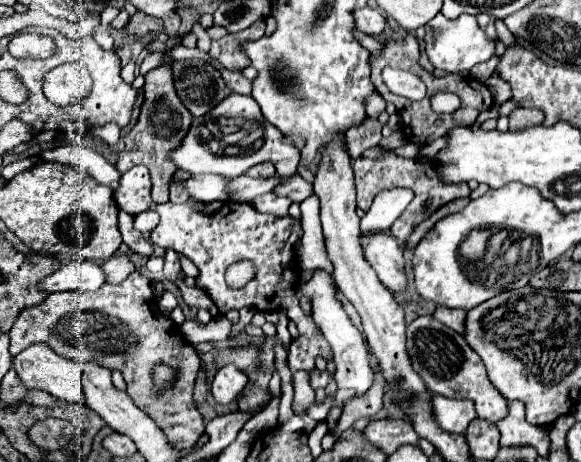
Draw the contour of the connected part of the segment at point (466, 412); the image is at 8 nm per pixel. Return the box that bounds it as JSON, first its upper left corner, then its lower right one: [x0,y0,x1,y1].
[431,394,477,432]

